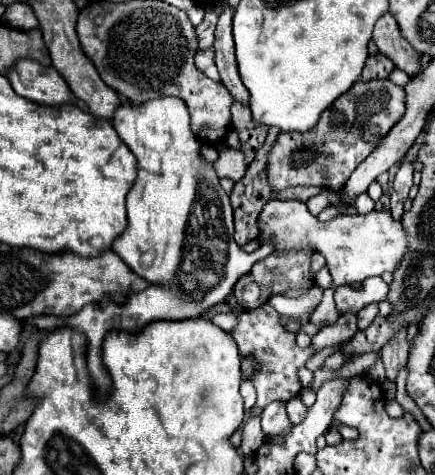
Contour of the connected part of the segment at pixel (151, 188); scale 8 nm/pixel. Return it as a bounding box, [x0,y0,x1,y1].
[23,97,260,395]

